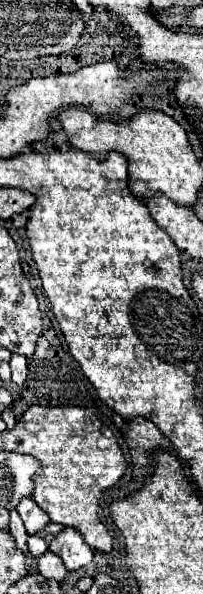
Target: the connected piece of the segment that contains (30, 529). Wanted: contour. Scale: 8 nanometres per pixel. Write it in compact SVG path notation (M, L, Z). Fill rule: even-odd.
M32 496L22 498L16 510L18 510L18 514L20 514L20 518L22 518L28 534L34 534L34 532L42 530L50 522L48 514L42 512L42 508L32 500Z

